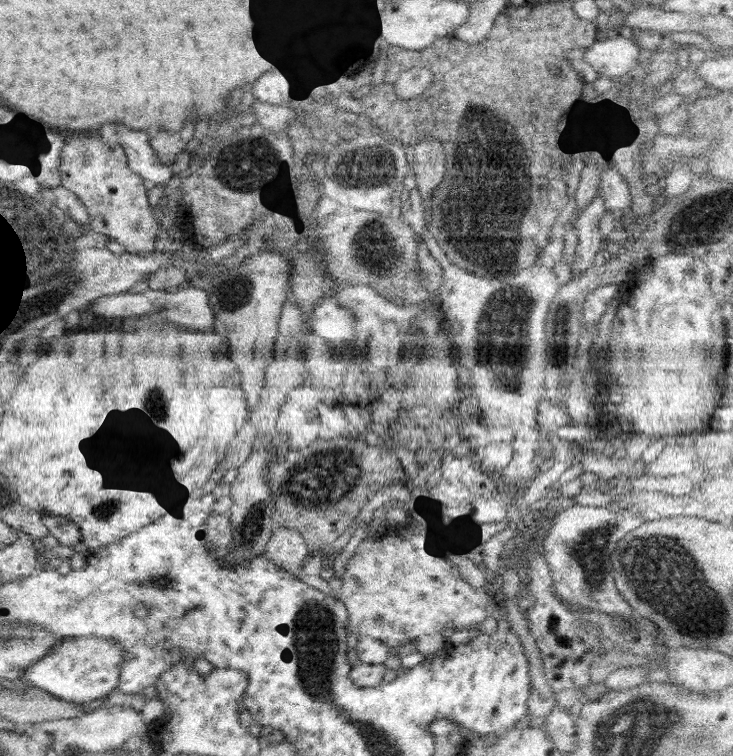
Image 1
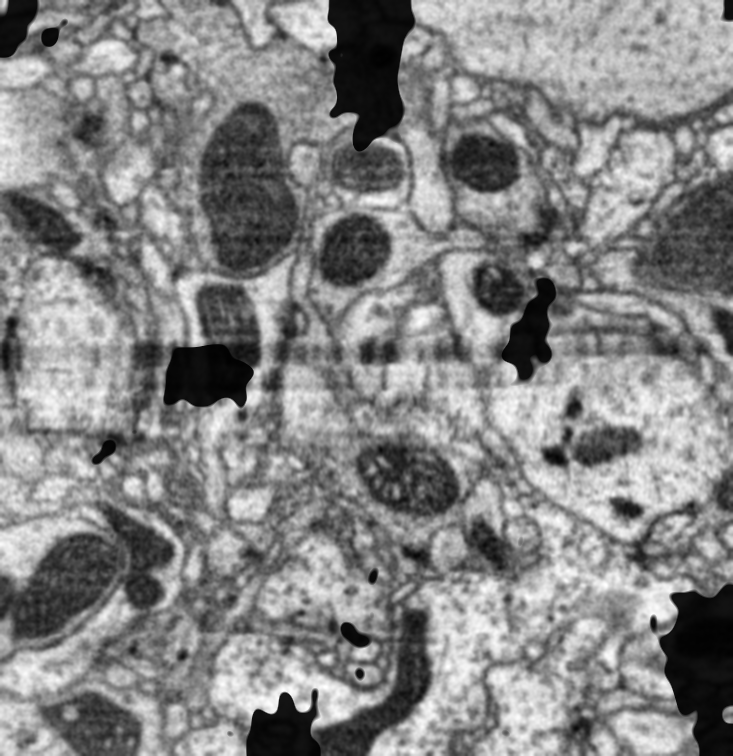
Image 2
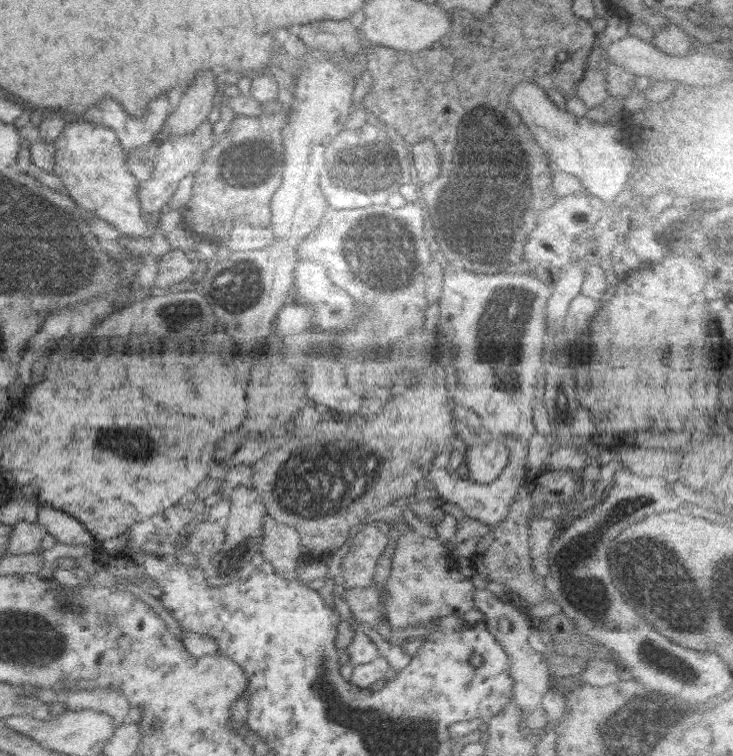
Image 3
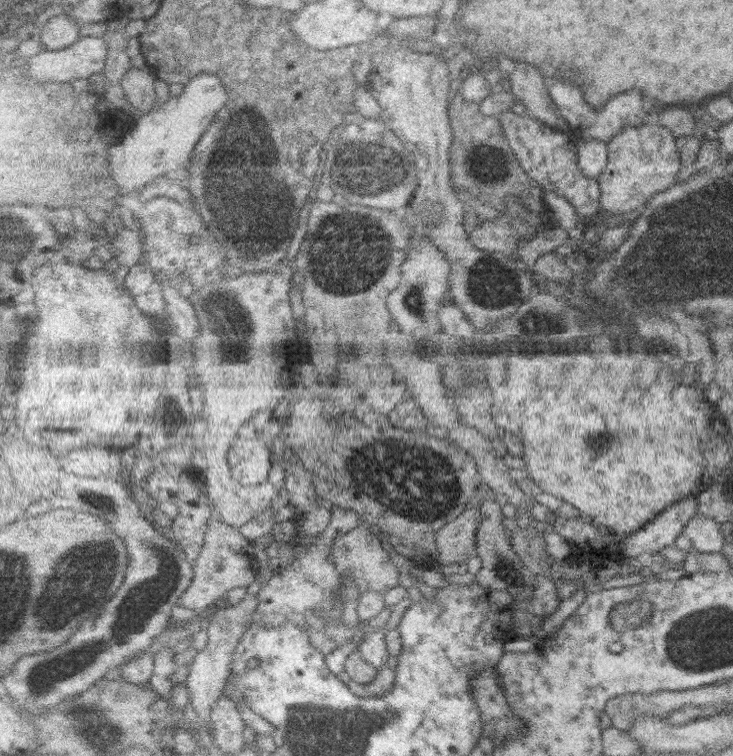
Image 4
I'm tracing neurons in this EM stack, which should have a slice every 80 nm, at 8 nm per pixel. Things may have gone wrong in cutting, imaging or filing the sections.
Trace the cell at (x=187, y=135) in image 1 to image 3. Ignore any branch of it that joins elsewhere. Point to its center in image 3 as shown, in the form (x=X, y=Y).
(x=197, y=100)

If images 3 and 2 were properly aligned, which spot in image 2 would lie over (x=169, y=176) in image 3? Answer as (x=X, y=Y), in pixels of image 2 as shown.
(x=563, y=176)

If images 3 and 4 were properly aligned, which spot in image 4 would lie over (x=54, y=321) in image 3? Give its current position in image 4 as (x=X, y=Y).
(x=678, y=321)

